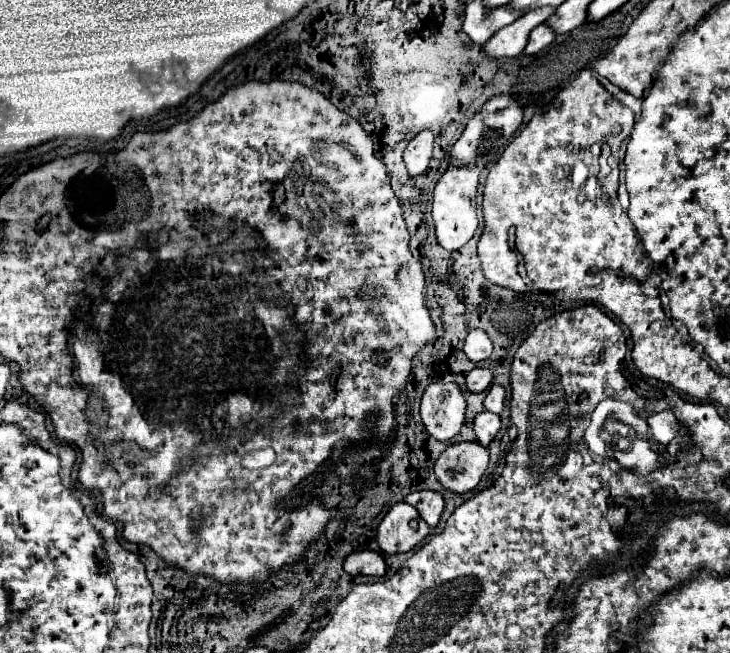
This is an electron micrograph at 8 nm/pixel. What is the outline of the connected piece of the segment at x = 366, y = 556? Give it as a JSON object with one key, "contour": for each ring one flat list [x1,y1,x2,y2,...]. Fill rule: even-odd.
{"contour":[[356,551,346,557,344,571,350,575,382,577,386,573,386,563,384,563,384,557,376,551]]}

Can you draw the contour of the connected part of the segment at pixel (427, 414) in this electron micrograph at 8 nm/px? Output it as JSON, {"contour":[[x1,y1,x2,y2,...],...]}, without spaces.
{"contour":[[456,381,452,383,430,383,424,391,420,415,426,431,438,439,448,441,460,433,464,425,466,399]]}

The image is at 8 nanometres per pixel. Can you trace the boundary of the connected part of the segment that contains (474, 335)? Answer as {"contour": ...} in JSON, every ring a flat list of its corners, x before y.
{"contour":[[472,329,466,337,466,343,464,343,464,353,470,361,474,363,480,363,484,359,490,357,492,353,492,341,490,337,486,335,486,331,482,329]]}

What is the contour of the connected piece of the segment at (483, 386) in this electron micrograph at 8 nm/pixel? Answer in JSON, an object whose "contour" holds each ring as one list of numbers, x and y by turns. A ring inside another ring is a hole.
{"contour":[[476,367,472,369,468,375,466,375,466,387,472,391,472,393,482,393,486,391,490,385,492,385,492,371,486,369,486,367]]}

